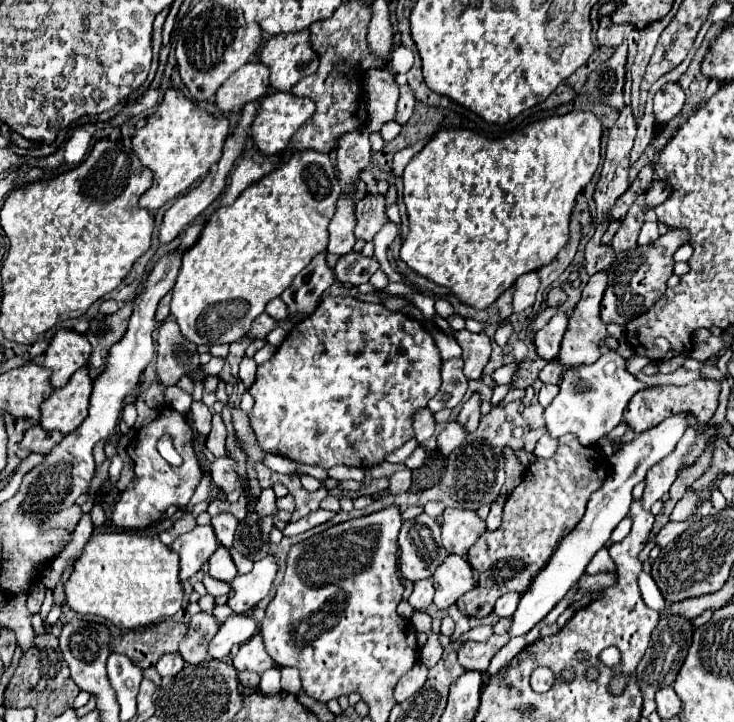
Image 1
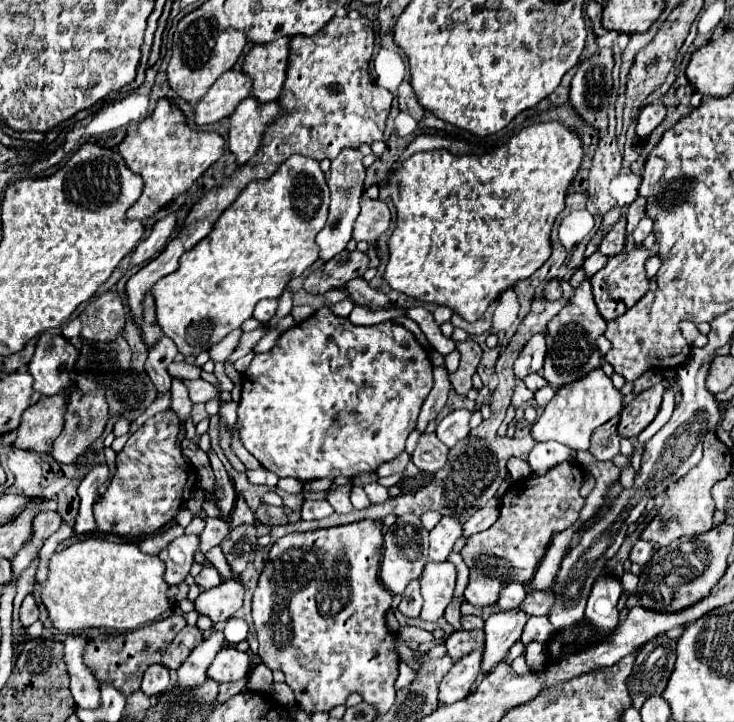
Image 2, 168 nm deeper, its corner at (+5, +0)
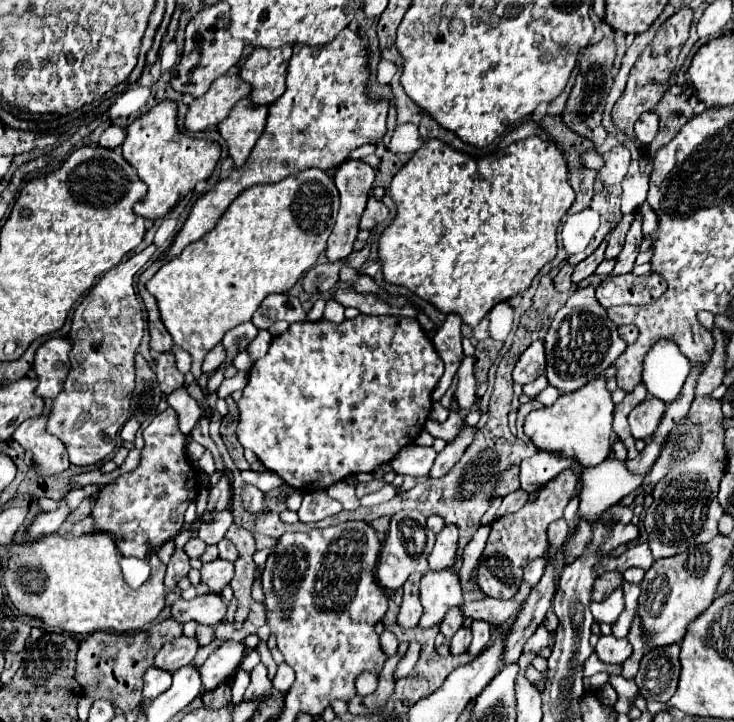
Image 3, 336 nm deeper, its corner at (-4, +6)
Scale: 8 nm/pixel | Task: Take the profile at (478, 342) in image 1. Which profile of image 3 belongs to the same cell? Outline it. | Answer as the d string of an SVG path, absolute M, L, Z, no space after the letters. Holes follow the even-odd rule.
M452 401L450 417L448 417L444 423L434 423L434 421L428 421L428 423L426 423L426 431L428 431L432 437L442 439L442 441L446 441L446 443L450 443L450 441L456 439L460 427L462 427L462 417L458 415L458 405L456 405L456 401Z

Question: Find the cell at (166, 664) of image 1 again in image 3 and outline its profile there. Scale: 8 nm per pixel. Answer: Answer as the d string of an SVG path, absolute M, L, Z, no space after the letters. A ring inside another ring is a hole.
M150 667L144 675L144 699L156 699L170 685L172 685L172 675L170 673L160 671L156 667Z

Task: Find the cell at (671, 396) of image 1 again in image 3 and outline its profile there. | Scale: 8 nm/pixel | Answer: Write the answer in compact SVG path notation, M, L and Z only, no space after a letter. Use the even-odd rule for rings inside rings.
M652 397L646 399L644 403L640 403L638 407L634 407L628 417L634 439L648 441L656 433L656 427L660 423L664 411L666 411L666 403L660 403L658 399L652 399Z

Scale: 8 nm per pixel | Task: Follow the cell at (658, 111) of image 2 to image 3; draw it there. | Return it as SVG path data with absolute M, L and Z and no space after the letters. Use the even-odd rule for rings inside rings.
M650 111L650 113L644 113L640 115L640 119L636 121L634 125L634 133L636 133L636 141L648 145L656 133L658 133L658 123L656 123L656 115Z

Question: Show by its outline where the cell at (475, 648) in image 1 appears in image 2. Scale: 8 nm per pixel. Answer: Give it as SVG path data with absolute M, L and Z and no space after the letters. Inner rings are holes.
M473 629L473 631L455 631L445 639L447 653L453 661L463 659L471 651L483 651L485 647L485 631L483 629Z

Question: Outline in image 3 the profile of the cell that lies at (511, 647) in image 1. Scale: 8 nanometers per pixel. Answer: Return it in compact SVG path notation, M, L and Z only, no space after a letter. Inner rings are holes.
M600 635L598 643L596 643L596 653L598 653L602 663L622 665L630 657L632 645L628 643L628 639L616 639L612 635Z

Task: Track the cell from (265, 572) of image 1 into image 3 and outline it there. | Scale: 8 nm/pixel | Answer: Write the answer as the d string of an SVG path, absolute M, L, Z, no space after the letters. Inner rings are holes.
M200 595L190 601L174 601L170 605L170 611L170 617L178 623L196 621L200 625L216 625L226 617L226 603L220 595Z

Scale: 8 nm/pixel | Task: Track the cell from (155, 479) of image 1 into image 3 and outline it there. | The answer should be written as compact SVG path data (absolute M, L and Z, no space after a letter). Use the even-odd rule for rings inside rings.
M174 409L160 413L144 429L146 447L136 471L120 475L116 481L100 489L92 519L94 529L110 533L124 557L144 559L162 543L174 539L184 527L184 511L196 497L194 471L186 457L186 435L178 429L178 415Z

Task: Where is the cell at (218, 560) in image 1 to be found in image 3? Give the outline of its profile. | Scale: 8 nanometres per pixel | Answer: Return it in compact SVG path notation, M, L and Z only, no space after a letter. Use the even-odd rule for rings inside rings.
M216 559L210 563L204 563L200 569L200 581L202 585L208 587L210 593L220 595L222 589L226 585L230 585L234 577L234 563L232 561L224 561L224 559Z

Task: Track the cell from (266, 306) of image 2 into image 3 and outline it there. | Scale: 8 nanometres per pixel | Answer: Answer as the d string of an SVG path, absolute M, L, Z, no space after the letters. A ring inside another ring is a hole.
M268 295L268 299L264 299L264 303L252 315L252 323L258 329L270 329L280 319L284 319L288 323L306 321L306 311L302 309L298 297L292 297L292 295Z

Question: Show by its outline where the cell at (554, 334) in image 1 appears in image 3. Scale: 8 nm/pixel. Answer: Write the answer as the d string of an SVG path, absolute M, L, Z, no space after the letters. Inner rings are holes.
M534 341L518 359L514 371L512 371L512 379L518 385L526 385L530 381L534 381L536 377L540 377L544 373L546 367L546 355L544 355L544 343L542 341Z

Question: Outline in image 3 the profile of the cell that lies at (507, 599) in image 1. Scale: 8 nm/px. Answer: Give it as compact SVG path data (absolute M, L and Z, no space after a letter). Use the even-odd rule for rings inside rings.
M544 555L544 557L538 557L538 559L534 559L534 561L530 561L530 563L524 567L524 583L528 583L530 587L536 585L536 583L540 581L542 573L544 573L546 563L548 563L546 555Z

